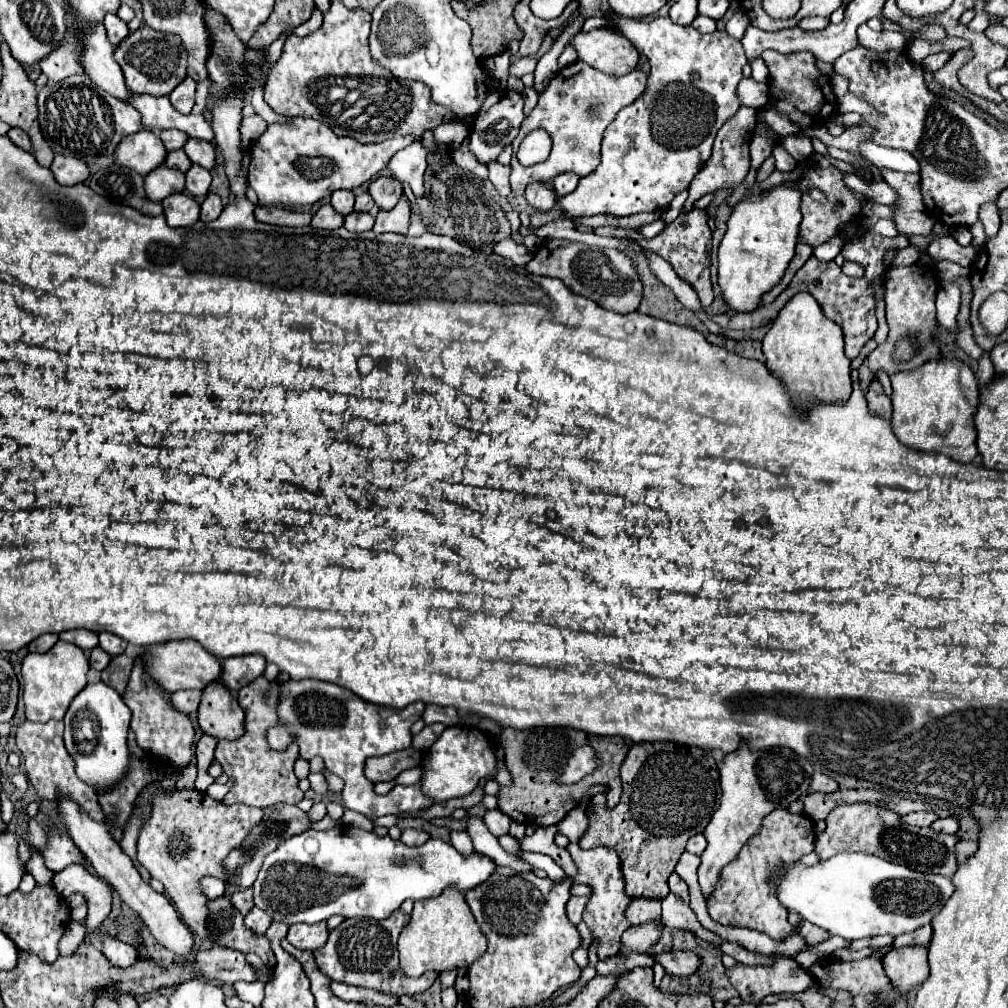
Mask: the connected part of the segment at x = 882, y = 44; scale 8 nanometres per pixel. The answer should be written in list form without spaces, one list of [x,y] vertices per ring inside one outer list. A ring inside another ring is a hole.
[[[861,24],[857,28],[857,40],[861,46],[877,52],[887,52],[887,50],[905,50],[907,38],[899,32],[873,32],[867,24]]]

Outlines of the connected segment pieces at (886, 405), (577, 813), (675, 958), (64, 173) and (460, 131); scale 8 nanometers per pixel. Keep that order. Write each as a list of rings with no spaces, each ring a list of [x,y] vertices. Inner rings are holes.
[[[873,380],[873,382],[871,382],[871,386],[869,386],[869,390],[867,390],[865,396],[867,396],[867,400],[869,400],[871,412],[875,412],[875,414],[879,414],[879,416],[891,418],[893,406],[891,406],[891,400],[889,400],[889,396],[885,394],[883,386],[879,384],[879,380]]]
[[[577,806],[557,824],[557,832],[567,836],[569,842],[577,842],[587,830],[587,826],[589,826],[589,818],[585,816],[585,810]]]
[[[661,952],[653,956],[657,964],[665,968],[665,974],[671,976],[689,976],[699,966],[699,958],[693,952]]]
[[[57,154],[53,164],[51,164],[51,172],[55,176],[55,180],[61,186],[73,186],[73,184],[81,184],[89,178],[89,168],[83,160],[73,158],[73,156],[63,156]]]
[[[451,120],[451,122],[439,124],[431,132],[433,132],[433,138],[437,142],[447,144],[451,148],[459,148],[461,142],[465,140],[465,136],[469,136],[469,128],[463,122],[459,122],[459,120]]]

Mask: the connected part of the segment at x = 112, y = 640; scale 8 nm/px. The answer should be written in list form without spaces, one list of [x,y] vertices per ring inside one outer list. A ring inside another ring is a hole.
[[[101,632],[101,634],[99,634],[99,646],[101,646],[107,654],[111,654],[111,656],[119,656],[119,654],[123,654],[127,642],[125,642],[123,638],[111,634],[111,632]]]

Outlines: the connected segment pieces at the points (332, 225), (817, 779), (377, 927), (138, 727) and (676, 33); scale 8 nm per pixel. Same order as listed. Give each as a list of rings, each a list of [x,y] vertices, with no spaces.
[[[323,204],[323,206],[315,212],[311,226],[313,226],[313,228],[335,230],[335,228],[341,228],[341,226],[343,226],[343,218],[345,218],[345,216],[341,216],[339,212],[335,212],[331,204]]]
[[[815,772],[815,774],[813,774],[813,780],[811,780],[811,790],[813,790],[813,792],[831,794],[831,792],[837,792],[837,782],[831,780],[829,776],[821,774],[821,772]]]
[[[395,910],[387,920],[363,920],[363,918],[343,920],[339,928],[331,930],[327,944],[313,952],[319,970],[335,982],[373,988],[395,996],[405,996],[405,994],[413,996],[425,992],[437,980],[437,972],[425,972],[419,978],[411,978],[403,974],[399,966],[397,938],[403,926],[407,926],[407,920],[409,916],[403,914],[401,910]]]
[[[137,658],[135,666],[133,666],[133,672],[129,676],[129,682],[127,682],[125,694],[123,694],[123,702],[133,712],[131,730],[135,732],[137,746],[143,748],[145,752],[153,754],[153,756],[159,756],[173,770],[181,770],[183,766],[189,764],[189,760],[193,756],[195,730],[193,730],[193,724],[191,724],[187,714],[181,714],[175,708],[171,708],[169,696],[171,696],[169,692],[163,692],[159,688],[159,684],[155,684],[149,676],[145,676],[143,664]]]
[[[613,14],[611,20],[619,26],[623,36],[631,40],[637,52],[647,56],[651,72],[643,96],[631,106],[623,108],[617,118],[607,126],[601,148],[601,164],[597,166],[597,170],[591,172],[591,176],[581,178],[575,192],[559,198],[563,212],[573,218],[595,214],[633,216],[639,212],[659,212],[667,208],[679,192],[687,190],[701,164],[711,156],[717,130],[741,106],[735,96],[735,88],[743,78],[741,68],[743,64],[747,64],[747,56],[741,42],[729,36],[727,30],[701,34],[693,26],[677,26],[669,18],[655,18],[651,22],[643,22],[637,18]]]

